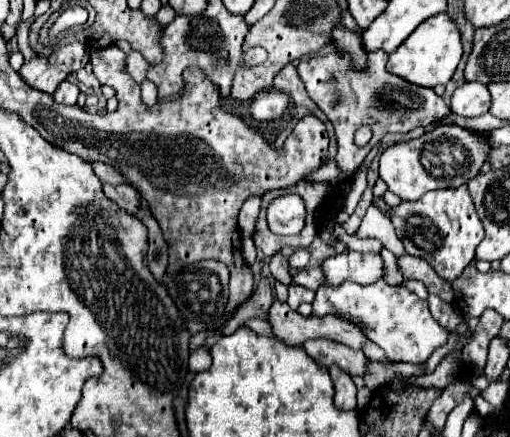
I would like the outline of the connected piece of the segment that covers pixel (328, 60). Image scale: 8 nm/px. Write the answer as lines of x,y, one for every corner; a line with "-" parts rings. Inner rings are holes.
383,50
369,54
369,74
337,74
337,70
345,66
345,62
337,58
337,54
311,56
297,64
297,72
305,84
309,98
325,112
325,116
335,126
335,136
337,136
335,162
341,168
341,172
347,176
353,176
353,172
361,166
369,150
375,144
379,144
385,134
411,132
413,128
419,126
425,128
435,122
441,122
445,116
451,114
451,108
431,88
413,86
389,74
385,70
385,64
387,64
387,54
-
331,72
335,72
337,78
329,78
-
359,126
369,126
373,130
373,138
365,148
359,148
353,142
353,134

